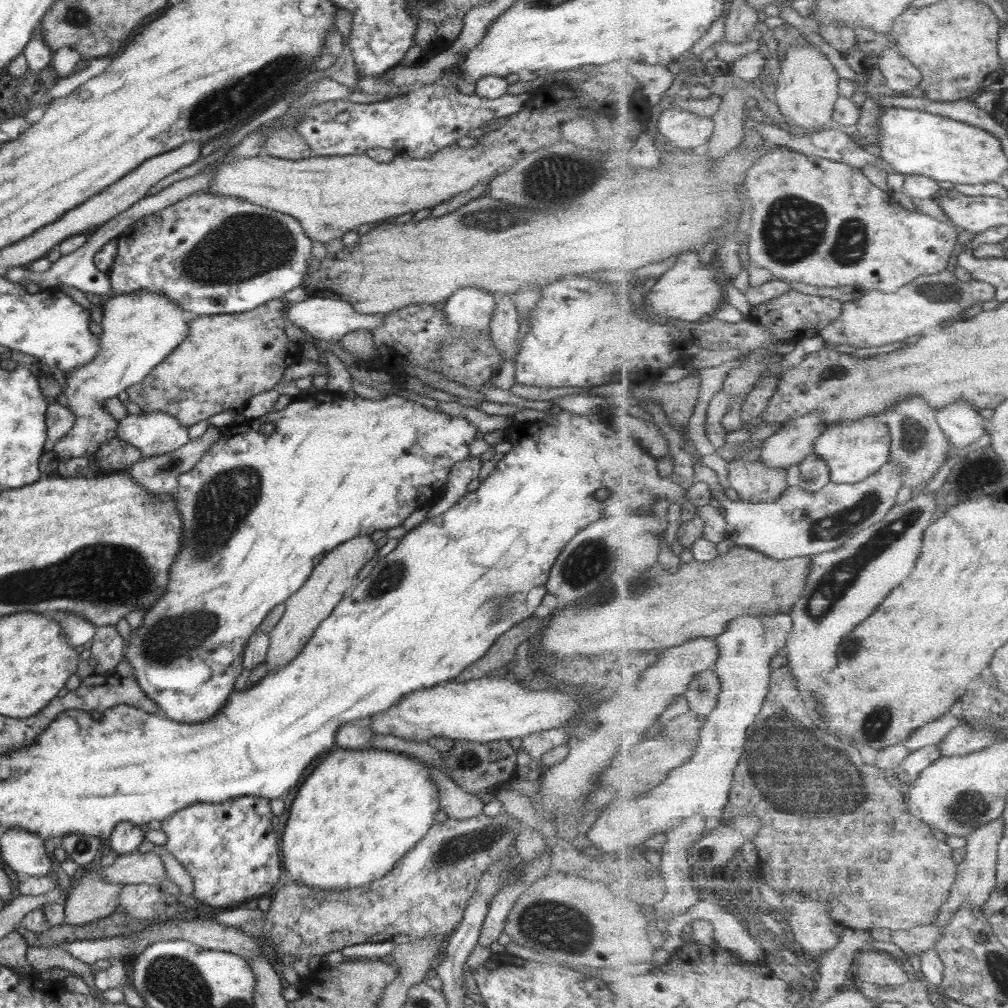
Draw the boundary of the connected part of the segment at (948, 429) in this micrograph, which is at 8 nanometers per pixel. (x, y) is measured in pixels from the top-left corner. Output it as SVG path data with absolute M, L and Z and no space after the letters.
M957 401L936 409L936 414L943 433L951 440L949 457L957 456L962 448L977 442L989 429L982 411L967 401Z

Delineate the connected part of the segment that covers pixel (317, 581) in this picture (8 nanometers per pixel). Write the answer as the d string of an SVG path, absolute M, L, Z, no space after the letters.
M367 535L351 537L351 540L346 540L333 548L312 568L305 582L283 601L284 611L280 619L267 632L269 644L264 660L267 672L275 672L278 668L285 667L302 651L306 641L314 635L313 631L317 625L329 616L335 605L355 584L357 571L365 566L367 560L373 558L376 550L375 543Z

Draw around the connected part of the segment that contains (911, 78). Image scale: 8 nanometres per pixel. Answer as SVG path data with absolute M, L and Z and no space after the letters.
M892 44L882 53L878 62L879 70L893 91L906 95L917 91L923 81L921 72Z

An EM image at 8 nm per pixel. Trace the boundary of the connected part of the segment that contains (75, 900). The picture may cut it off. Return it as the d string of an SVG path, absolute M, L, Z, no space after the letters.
M98 862L81 870L80 881L71 887L63 901L64 925L77 927L104 919L118 910L121 884L100 880Z

